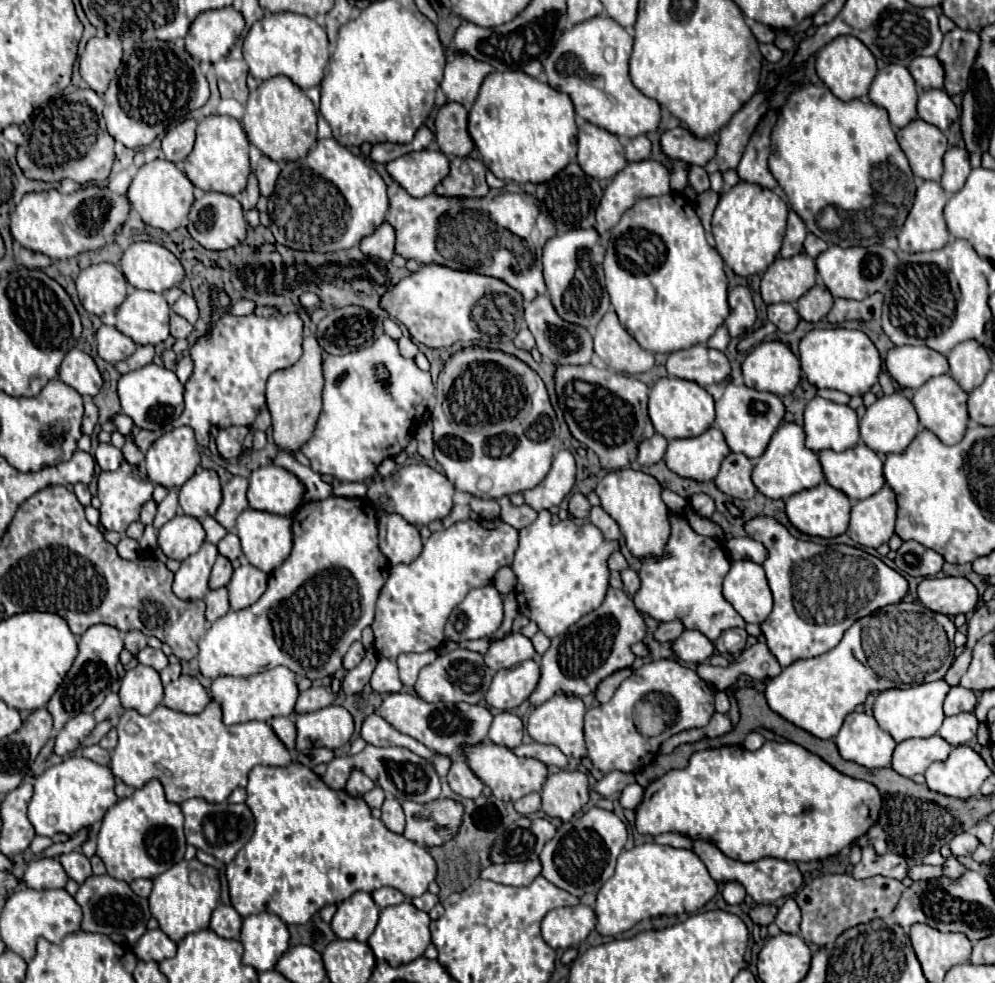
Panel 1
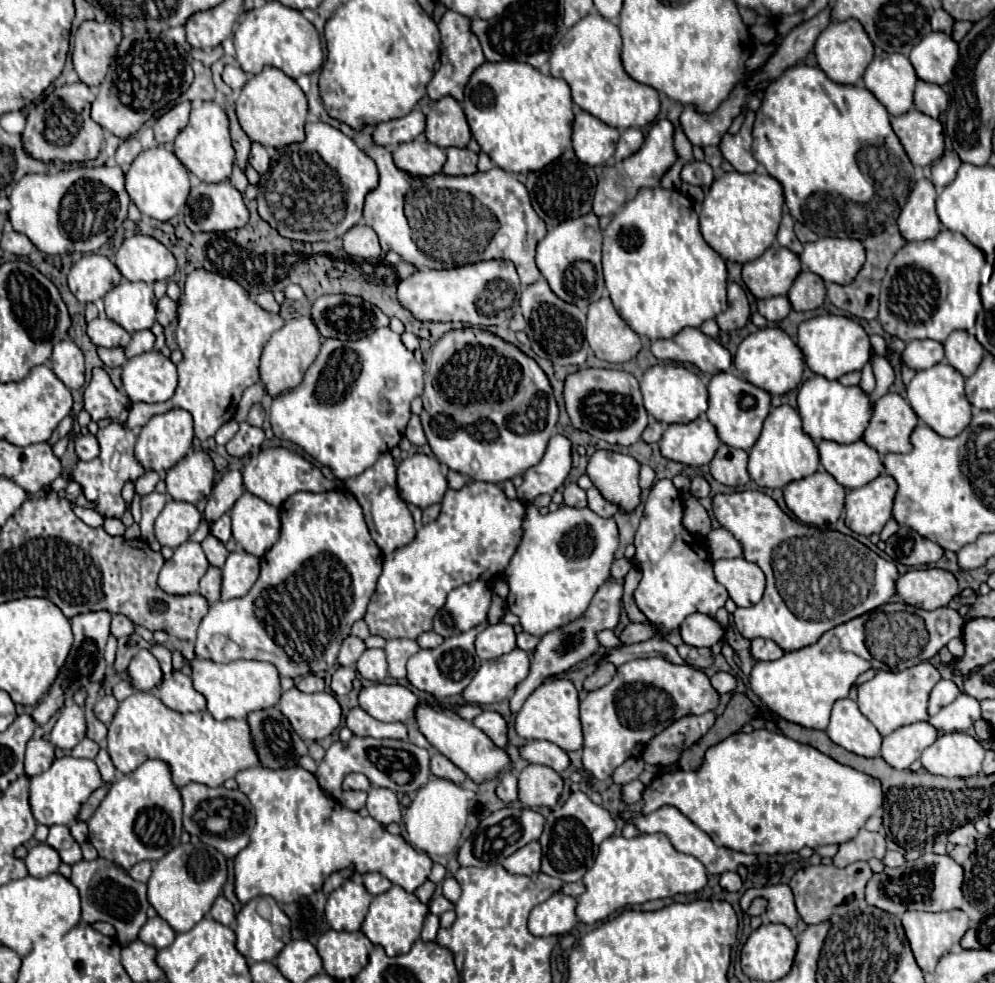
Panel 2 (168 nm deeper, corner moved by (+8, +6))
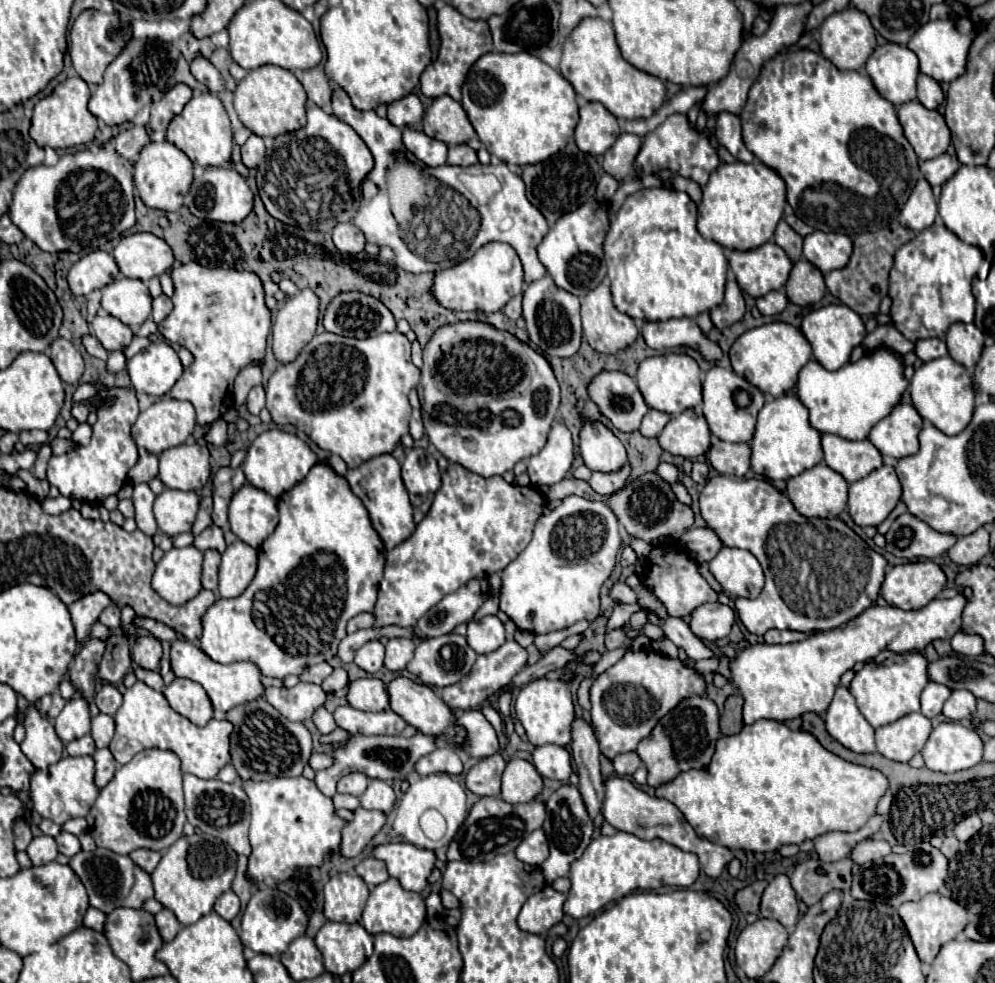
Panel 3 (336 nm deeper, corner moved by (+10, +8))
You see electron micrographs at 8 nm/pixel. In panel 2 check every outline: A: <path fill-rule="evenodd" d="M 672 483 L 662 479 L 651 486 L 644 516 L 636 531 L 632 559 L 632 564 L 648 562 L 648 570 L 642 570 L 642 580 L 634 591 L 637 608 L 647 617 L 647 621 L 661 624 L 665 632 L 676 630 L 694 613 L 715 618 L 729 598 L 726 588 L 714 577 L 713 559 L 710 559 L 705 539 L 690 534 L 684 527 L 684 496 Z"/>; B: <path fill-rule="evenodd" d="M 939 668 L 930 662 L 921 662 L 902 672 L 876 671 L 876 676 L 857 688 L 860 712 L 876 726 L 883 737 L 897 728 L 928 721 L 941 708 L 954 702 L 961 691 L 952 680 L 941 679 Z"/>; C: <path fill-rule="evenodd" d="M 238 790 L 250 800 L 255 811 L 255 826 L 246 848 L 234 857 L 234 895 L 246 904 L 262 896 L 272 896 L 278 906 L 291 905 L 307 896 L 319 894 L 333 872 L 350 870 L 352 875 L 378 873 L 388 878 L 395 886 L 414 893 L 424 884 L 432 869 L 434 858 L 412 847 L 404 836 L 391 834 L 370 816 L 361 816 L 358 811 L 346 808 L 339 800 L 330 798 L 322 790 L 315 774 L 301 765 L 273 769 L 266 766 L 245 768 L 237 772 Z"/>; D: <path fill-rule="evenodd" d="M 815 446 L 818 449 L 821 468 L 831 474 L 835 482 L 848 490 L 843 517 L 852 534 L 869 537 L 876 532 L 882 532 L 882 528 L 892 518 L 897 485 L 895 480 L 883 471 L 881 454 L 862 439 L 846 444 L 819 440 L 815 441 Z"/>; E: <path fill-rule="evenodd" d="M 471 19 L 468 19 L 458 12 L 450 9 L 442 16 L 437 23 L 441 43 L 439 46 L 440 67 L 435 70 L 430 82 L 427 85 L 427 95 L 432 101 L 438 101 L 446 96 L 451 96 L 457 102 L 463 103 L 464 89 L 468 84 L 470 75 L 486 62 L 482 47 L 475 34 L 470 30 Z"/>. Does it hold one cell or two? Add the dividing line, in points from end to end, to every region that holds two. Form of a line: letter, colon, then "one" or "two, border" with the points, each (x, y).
A: one
B: two, border (941, 679), (931, 689), (928, 696), (927, 713), (929, 716)
C: one
D: two, border (883, 472), (864, 485), (848, 490)
E: one

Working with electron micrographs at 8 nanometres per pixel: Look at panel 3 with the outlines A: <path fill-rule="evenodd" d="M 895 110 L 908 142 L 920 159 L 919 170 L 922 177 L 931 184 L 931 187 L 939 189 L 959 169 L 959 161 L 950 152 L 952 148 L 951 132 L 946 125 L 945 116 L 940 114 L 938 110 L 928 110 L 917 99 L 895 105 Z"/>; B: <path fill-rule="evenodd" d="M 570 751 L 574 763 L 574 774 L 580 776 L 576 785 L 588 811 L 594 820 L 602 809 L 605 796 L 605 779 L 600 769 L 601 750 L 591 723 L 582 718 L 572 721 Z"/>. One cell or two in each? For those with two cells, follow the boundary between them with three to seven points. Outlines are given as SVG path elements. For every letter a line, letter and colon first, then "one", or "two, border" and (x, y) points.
A: two, border (949, 152), (947, 151), (920, 161)
B: one

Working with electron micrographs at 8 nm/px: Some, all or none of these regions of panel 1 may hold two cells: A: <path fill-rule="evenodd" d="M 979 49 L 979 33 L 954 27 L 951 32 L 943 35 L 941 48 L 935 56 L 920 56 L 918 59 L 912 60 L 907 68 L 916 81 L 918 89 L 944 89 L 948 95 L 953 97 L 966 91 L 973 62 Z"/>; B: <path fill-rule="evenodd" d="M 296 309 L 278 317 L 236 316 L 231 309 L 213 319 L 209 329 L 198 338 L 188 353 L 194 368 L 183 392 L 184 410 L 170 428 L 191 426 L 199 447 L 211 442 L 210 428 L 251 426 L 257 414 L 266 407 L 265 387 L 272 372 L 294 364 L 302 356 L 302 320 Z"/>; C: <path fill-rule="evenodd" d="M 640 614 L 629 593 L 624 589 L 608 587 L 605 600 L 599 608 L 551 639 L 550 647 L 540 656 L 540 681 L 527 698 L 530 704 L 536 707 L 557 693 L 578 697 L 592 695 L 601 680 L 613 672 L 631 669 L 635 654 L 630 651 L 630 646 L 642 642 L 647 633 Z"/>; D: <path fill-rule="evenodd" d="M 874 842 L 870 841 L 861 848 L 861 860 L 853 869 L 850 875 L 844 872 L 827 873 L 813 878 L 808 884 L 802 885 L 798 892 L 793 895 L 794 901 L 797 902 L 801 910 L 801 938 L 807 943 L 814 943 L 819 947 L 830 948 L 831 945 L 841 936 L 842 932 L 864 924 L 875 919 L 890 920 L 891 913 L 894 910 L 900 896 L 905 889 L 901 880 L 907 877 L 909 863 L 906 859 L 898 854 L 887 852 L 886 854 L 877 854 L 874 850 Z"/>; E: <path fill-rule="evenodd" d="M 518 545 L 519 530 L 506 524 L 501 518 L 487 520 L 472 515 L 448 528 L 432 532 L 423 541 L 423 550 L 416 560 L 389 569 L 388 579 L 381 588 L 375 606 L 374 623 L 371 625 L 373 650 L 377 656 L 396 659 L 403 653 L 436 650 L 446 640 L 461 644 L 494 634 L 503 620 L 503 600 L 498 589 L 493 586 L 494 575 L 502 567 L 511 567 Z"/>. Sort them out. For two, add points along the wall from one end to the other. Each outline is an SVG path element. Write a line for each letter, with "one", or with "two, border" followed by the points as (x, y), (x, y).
A: two, border (935, 55), (942, 64), (944, 72), (943, 88)
B: one
C: one
D: two, border (850, 875), (856, 878), (869, 878), (872, 875), (878, 874), (900, 880)
E: two, border (492, 585), (487, 584), (481, 587), (473, 587), (451, 610), (443, 629), (446, 639)

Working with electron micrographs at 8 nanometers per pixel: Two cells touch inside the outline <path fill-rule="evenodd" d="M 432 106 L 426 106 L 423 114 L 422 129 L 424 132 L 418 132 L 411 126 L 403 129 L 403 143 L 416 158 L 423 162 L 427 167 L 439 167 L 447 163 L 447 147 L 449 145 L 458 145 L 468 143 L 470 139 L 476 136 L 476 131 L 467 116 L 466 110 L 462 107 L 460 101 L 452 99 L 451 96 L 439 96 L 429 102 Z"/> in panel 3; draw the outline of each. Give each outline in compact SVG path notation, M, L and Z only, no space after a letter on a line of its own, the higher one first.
M444 95L433 98L429 103L432 106L426 106L422 123L422 129L427 136L448 146L468 143L476 136L476 131L460 101Z
M410 127L403 129L403 143L406 149L427 167L439 167L447 163L448 145Z

